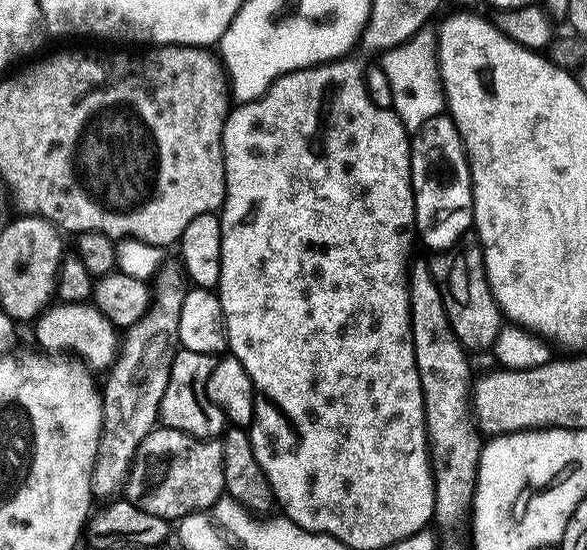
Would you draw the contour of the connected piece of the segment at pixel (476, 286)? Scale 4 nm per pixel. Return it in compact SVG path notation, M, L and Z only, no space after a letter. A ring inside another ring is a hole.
M467 231L450 249L443 249L429 258L430 274L444 299L444 311L456 339L467 350L489 348L504 328L504 314L494 302L494 293L486 278L482 245L473 232Z

